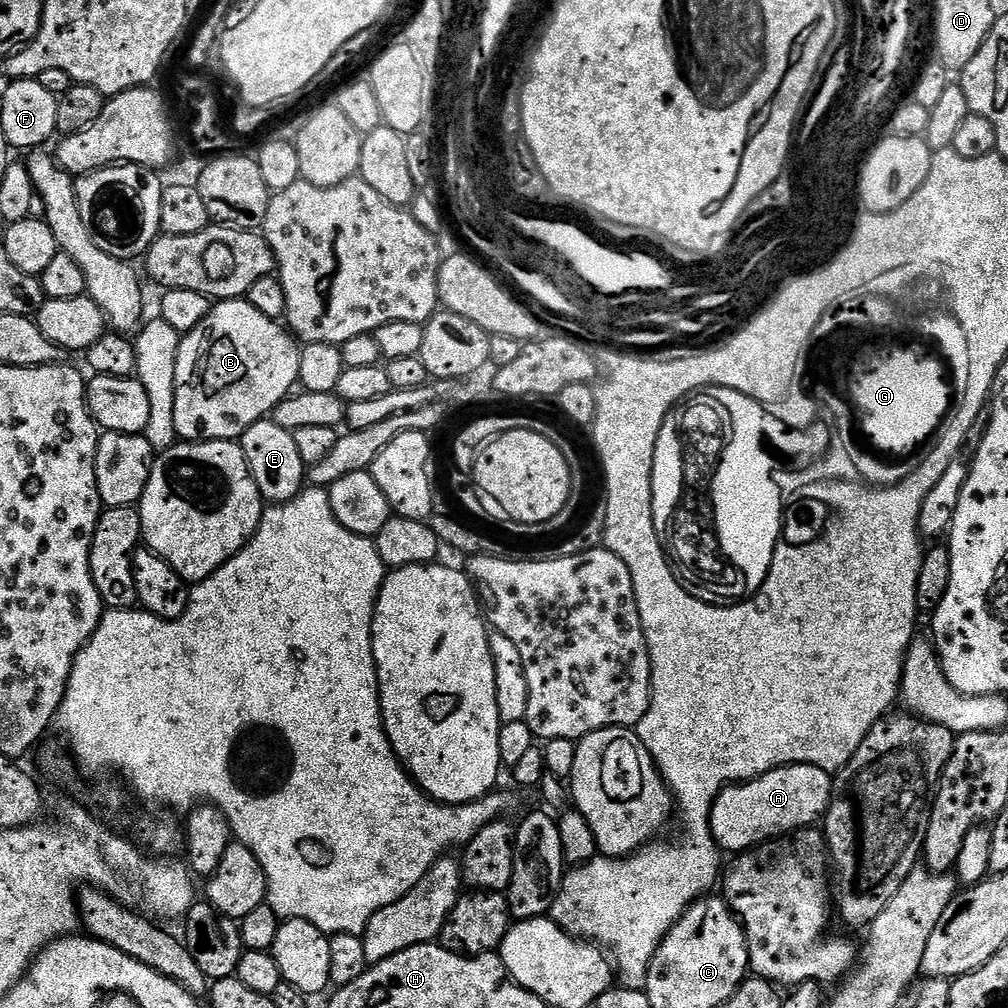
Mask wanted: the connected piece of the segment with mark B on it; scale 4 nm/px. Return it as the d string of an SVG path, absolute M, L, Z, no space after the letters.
M237 298L219 301L198 327L187 332L178 350L174 394L174 426L181 441L239 441L254 422L288 399L300 379L300 348L280 326L262 310L254 310L247 299Z

